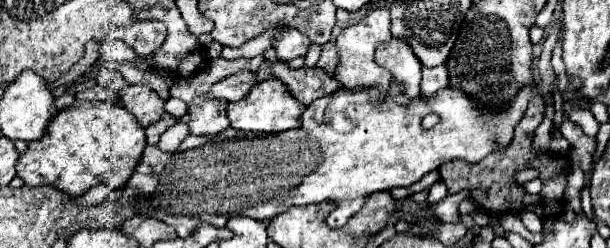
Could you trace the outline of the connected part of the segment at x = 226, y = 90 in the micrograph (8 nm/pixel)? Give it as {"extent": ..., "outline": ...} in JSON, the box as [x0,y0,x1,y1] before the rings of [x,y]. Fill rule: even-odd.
{"extent":[208,70,258,102],"outline":[[[240,70],[240,72],[236,72],[236,74],[226,76],[226,78],[222,78],[220,82],[216,82],[216,84],[210,88],[208,96],[216,96],[216,98],[224,98],[224,100],[228,100],[228,102],[236,102],[236,100],[244,98],[256,82],[258,82],[258,80],[256,80],[256,74],[254,74],[254,72],[250,72],[250,70]]]}

